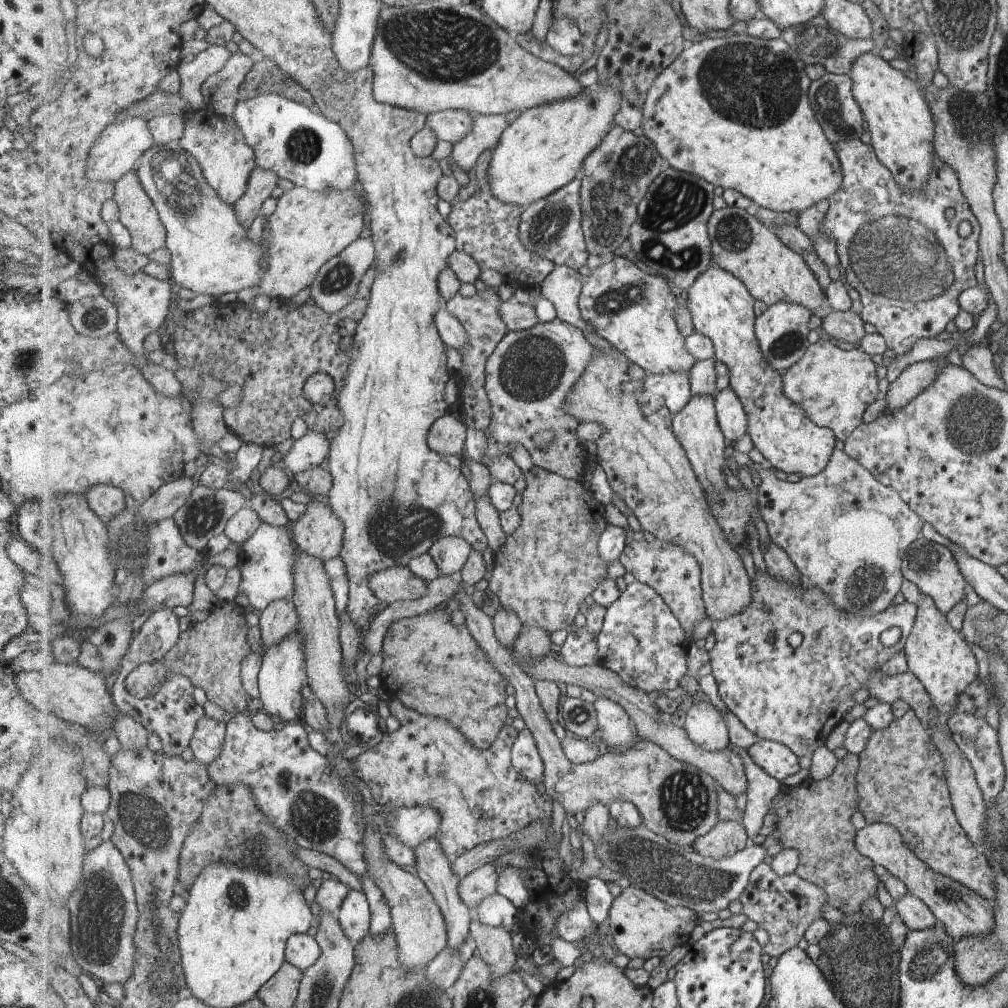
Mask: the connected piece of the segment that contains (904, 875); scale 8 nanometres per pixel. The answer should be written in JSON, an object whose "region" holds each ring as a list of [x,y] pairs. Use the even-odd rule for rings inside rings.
{"region":[[[869,823],[856,834],[856,849],[862,855],[870,858],[887,870],[904,885],[907,892],[918,898],[929,908],[931,914],[941,924],[944,931],[956,942],[961,937],[969,935],[986,935],[993,930],[993,901],[986,901],[980,894],[963,886],[959,881],[954,881],[929,868],[921,861],[913,850],[907,846],[900,832],[887,823]]]}

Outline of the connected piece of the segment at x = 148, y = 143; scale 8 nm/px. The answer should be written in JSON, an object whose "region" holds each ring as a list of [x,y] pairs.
{"region":[[[129,117],[119,124],[109,126],[97,140],[88,156],[88,176],[90,180],[113,181],[121,180],[125,174],[137,167],[137,162],[147,150],[155,144],[150,124],[145,117]]]}

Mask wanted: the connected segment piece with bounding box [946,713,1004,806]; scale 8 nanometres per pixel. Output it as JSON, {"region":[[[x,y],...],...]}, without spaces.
{"region":[[[963,713],[946,716],[946,718],[953,742],[963,752],[965,758],[968,758],[975,771],[976,783],[983,794],[985,805],[994,804],[995,795],[999,794],[1004,777],[1004,766],[1000,757],[997,733],[989,727],[985,719],[978,719]]]}

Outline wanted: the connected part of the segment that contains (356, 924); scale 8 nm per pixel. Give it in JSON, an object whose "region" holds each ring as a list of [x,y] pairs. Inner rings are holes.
{"region":[[[351,889],[337,915],[345,934],[352,940],[353,944],[359,944],[370,932],[372,910],[364,891]]]}

